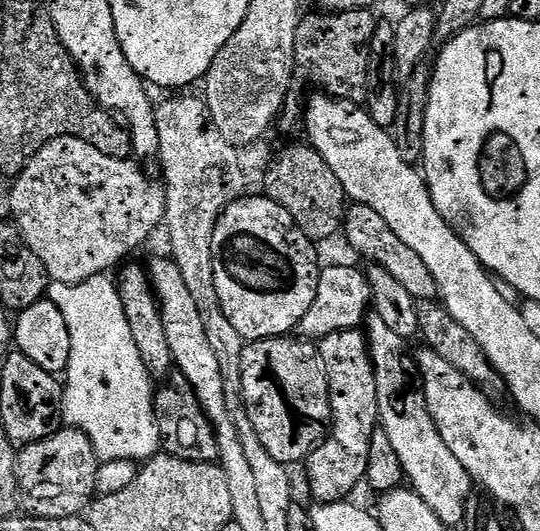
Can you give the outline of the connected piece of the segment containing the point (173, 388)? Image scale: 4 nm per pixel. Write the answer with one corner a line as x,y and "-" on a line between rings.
176,372
163,383
164,386
155,391
156,423
160,433
160,445
163,453
174,456
178,460
191,462
219,463
220,449
216,439
216,429
206,416
190,380

